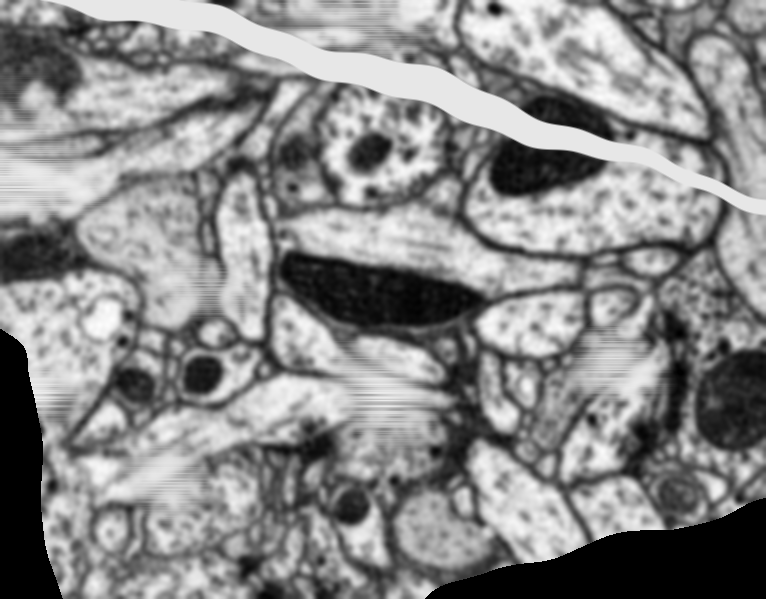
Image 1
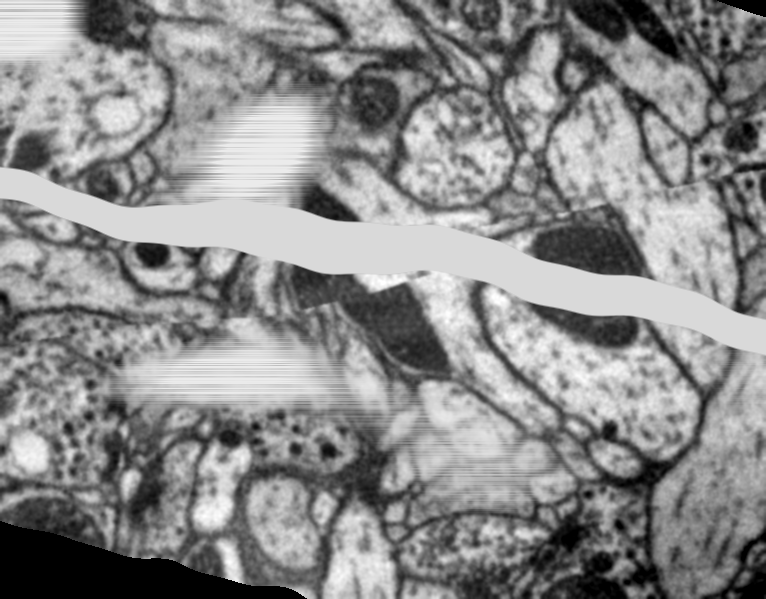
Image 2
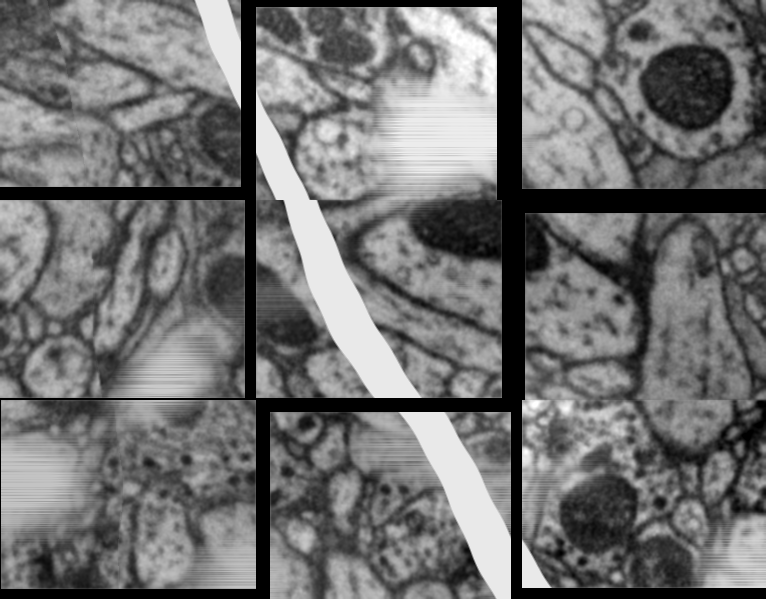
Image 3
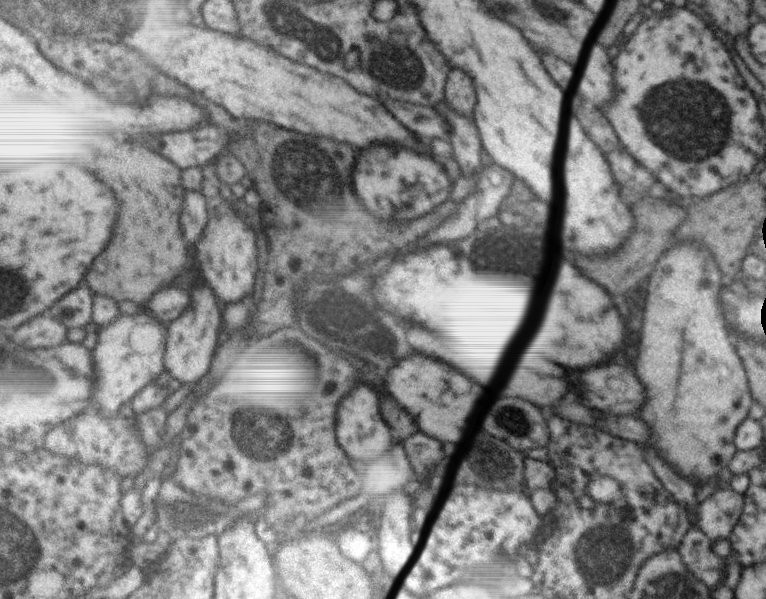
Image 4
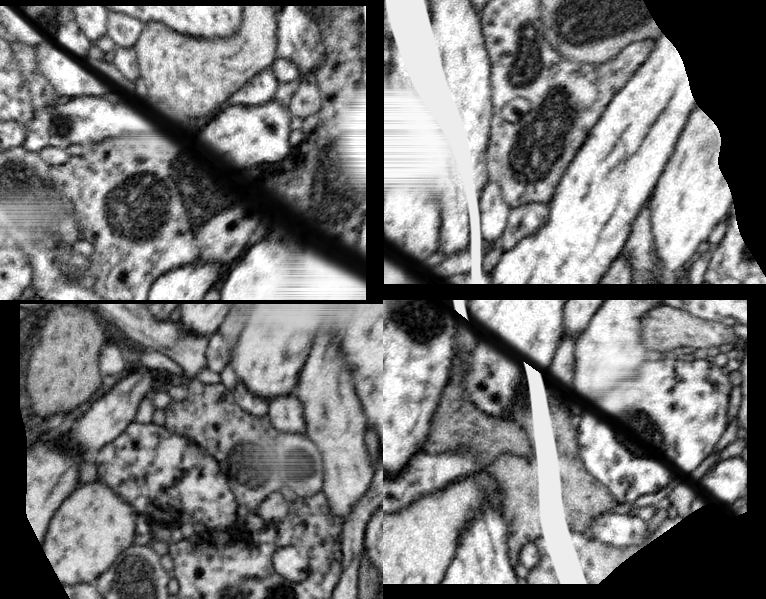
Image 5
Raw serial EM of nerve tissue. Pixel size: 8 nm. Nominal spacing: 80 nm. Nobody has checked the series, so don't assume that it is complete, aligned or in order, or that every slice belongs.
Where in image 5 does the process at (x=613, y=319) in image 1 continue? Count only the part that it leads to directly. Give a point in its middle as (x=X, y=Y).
(x=286, y=417)

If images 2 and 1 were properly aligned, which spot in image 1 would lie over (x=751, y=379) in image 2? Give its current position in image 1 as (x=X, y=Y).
(x=721, y=97)

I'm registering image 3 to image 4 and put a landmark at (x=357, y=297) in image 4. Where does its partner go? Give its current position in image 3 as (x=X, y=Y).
(x=269, y=275)

